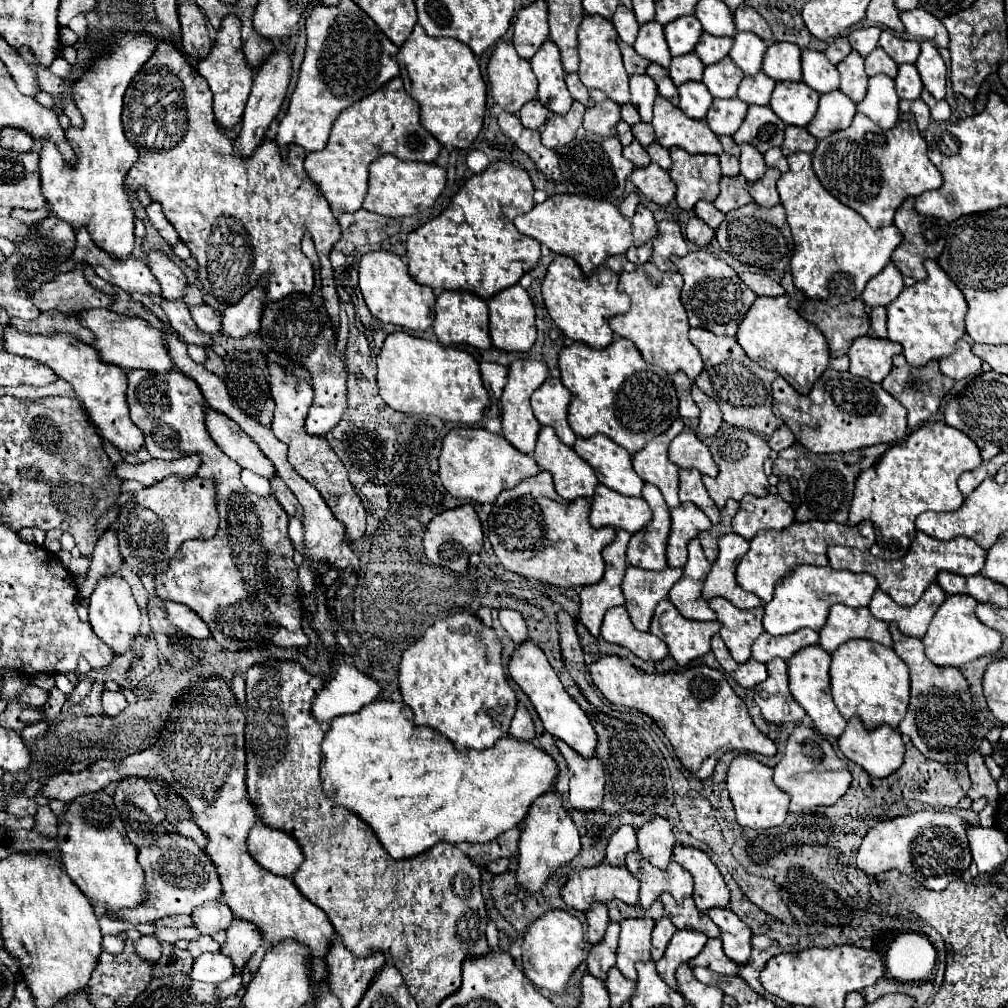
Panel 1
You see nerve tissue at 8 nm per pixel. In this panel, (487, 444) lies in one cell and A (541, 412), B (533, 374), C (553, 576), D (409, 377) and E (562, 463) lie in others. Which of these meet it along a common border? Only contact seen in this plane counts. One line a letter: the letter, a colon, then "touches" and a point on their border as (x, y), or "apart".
A: apart
B: touches (514, 446)
C: touches (514, 486)
D: touches (466, 424)
E: touches (536, 462)

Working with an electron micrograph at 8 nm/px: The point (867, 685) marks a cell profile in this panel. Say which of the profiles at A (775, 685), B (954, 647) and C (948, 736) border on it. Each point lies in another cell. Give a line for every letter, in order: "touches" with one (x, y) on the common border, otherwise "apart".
A: apart
B: apart
C: touches (909, 683)

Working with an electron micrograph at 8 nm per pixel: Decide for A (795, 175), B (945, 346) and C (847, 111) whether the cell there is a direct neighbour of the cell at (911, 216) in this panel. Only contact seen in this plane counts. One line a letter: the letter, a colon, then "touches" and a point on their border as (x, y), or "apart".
A: touches (900, 242)
B: touches (924, 267)
C: apart

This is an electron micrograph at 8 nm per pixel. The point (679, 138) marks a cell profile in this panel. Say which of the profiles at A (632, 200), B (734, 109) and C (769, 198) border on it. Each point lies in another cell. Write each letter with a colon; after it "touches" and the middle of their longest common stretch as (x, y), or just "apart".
A: apart
B: touches (710, 128)
C: apart

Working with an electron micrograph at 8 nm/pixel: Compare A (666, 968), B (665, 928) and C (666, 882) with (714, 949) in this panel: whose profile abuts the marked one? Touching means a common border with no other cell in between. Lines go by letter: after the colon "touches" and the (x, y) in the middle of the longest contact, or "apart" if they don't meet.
A: touches (698, 952)
B: apart
C: apart

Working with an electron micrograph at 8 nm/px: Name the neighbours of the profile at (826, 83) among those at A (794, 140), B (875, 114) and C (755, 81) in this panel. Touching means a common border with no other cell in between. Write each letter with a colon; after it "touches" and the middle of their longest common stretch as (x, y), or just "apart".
A: apart
B: apart
C: apart

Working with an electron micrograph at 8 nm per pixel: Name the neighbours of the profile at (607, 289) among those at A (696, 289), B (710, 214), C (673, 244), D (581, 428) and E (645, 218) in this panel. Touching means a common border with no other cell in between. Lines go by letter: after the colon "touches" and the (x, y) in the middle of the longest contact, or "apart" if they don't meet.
A: apart
B: apart
C: apart
D: touches (594, 347)
E: apart

